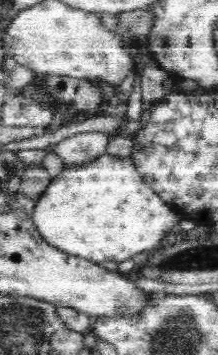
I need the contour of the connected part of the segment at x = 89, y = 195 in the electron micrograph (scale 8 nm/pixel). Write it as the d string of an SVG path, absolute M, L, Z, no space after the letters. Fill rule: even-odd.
M105 153L85 165L65 167L36 202L32 219L43 238L59 250L94 263L112 260L125 262L141 252L149 252L166 244L167 234L179 231L181 217L162 198L159 198L137 174L131 158L115 158Z

